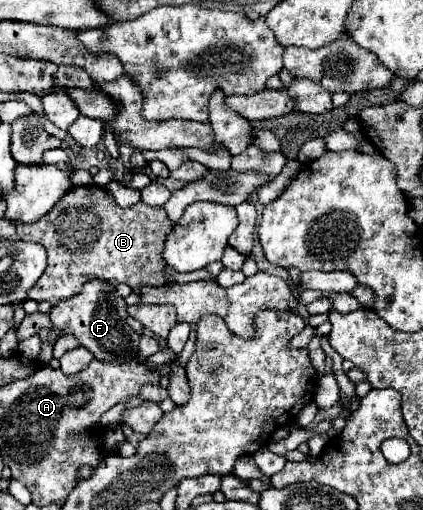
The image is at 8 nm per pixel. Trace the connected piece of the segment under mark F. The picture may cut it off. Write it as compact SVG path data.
M91 278L83 284L83 290L67 300L57 302L49 312L51 328L39 332L41 340L49 340L49 332L57 330L59 336L75 336L79 346L91 350L97 360L111 364L139 362L139 334L127 324L127 304L117 294L115 286L101 278Z

